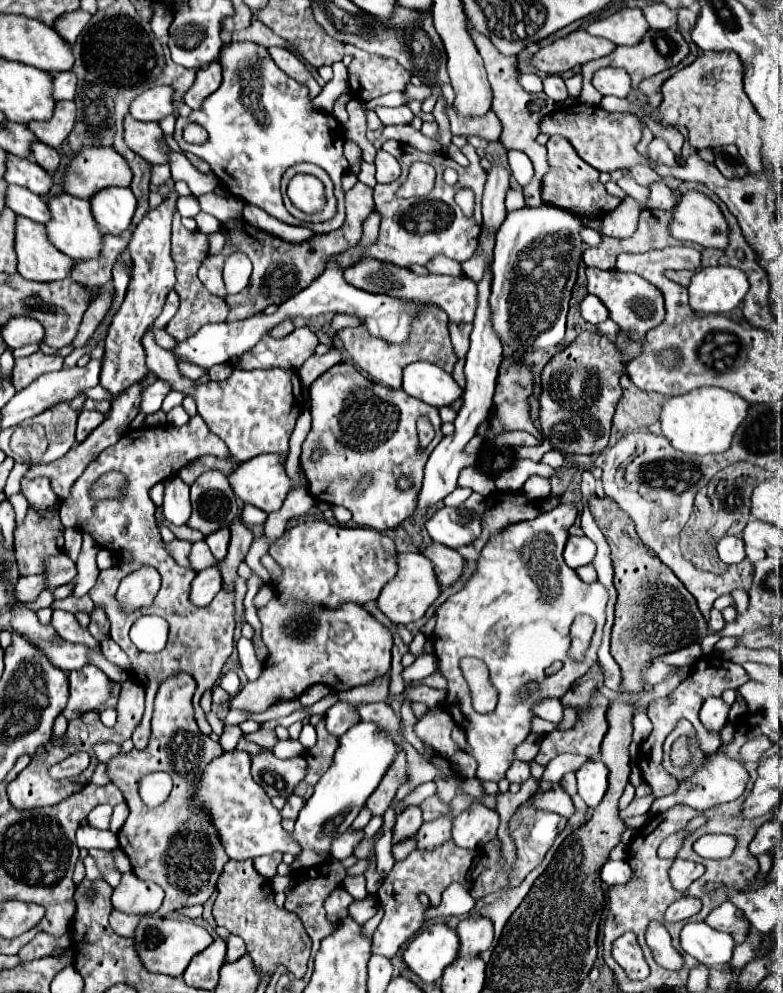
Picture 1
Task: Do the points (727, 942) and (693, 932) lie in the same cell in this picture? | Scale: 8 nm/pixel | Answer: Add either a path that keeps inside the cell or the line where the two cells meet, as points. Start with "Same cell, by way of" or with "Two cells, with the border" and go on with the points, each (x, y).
Same cell, by way of (709, 945)

